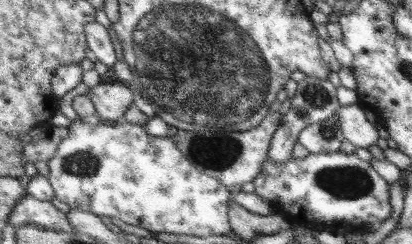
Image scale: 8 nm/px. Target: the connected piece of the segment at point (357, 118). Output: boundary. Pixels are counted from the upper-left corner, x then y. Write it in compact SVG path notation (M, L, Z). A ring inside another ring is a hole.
M350 104L350 106L341 106L336 112L338 123L342 129L344 138L354 146L370 148L378 144L378 131L364 115L364 105Z

